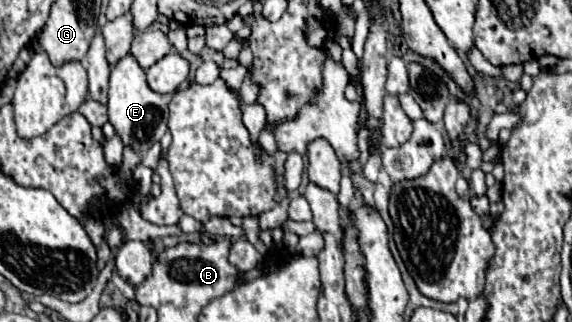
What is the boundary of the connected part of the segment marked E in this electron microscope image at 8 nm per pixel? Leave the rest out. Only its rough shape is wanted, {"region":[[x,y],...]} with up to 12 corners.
{"region":[[131,53],[111,67],[109,121],[145,155],[167,131],[171,95]]}

